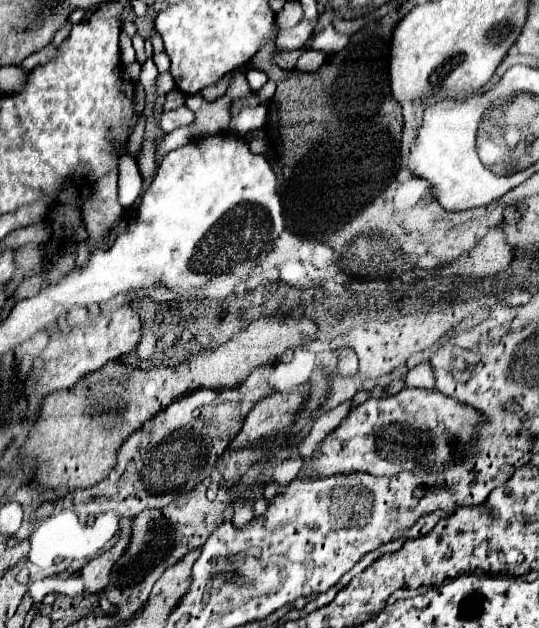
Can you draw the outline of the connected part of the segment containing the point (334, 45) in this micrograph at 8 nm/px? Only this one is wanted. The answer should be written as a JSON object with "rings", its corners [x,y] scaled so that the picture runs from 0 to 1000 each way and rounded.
{"rings":[[[609,40],[609,43],[601,43],[601,46],[583,59],[583,65],[575,65],[575,75],[579,75],[579,78],[594,78],[594,81],[601,81],[601,84],[623,84],[623,81],[635,81],[635,78],[642,75],[646,62],[649,62],[646,56],[631,56],[631,53],[620,49],[616,40]]]}

